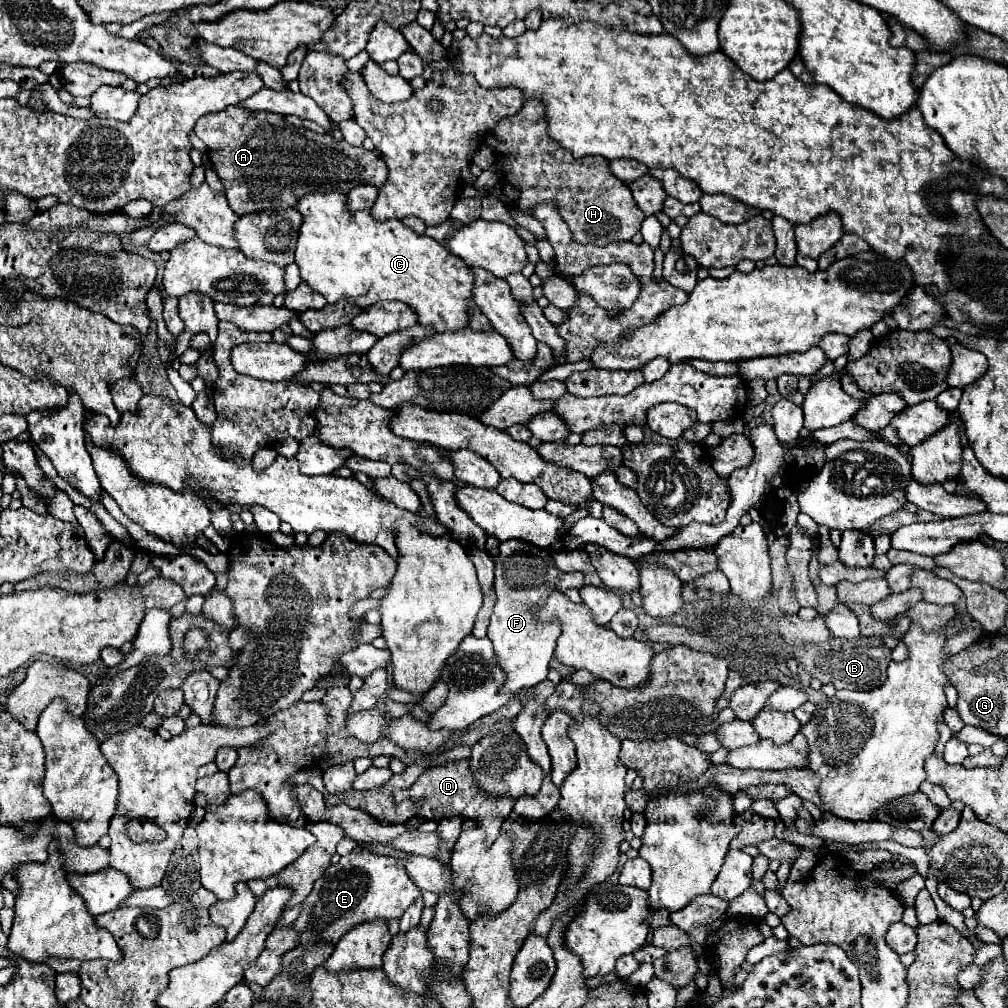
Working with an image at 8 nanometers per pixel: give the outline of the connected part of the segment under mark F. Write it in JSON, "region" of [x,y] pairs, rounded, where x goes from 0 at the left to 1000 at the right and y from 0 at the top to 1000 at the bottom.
{"region":[[[504,535],[496,539],[496,549],[490,555],[492,559],[492,590],[494,598],[486,612],[484,634],[490,638],[490,646],[496,662],[502,668],[500,686],[516,688],[518,684],[530,682],[544,672],[544,658],[550,650],[552,634],[556,630],[556,618],[536,616],[534,604],[542,600],[544,590],[554,584],[558,566],[552,564],[548,549],[536,545],[528,539],[516,535]]]}

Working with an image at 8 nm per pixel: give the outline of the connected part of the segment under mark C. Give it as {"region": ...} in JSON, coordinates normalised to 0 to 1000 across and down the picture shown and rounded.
{"region":[[[335,189],[302,193],[294,199],[294,209],[300,213],[300,223],[294,243],[294,263],[298,265],[300,279],[304,279],[313,291],[321,293],[325,301],[343,297],[363,307],[375,297],[399,299],[413,307],[415,320],[427,322],[433,328],[452,328],[464,322],[464,301],[468,299],[468,271],[460,261],[448,253],[438,241],[413,233],[399,219],[373,219],[367,209],[347,209],[343,205],[345,195]]]}

